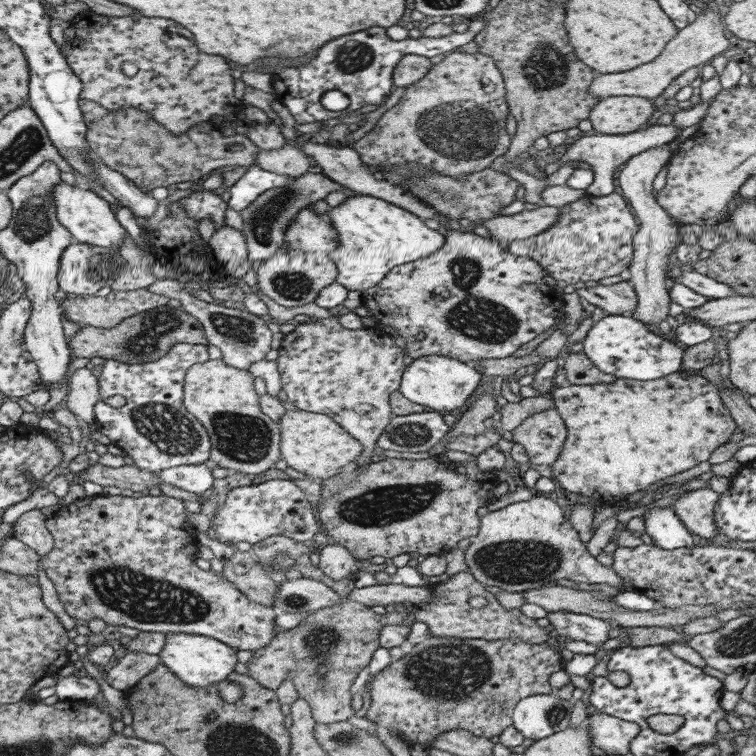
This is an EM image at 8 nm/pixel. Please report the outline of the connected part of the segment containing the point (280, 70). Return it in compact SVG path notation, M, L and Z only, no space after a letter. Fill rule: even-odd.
M474 17L470 19L470 28L464 33L456 33L455 31L450 35L433 38L433 37L419 37L412 38L407 37L403 40L392 40L386 34L387 28L368 28L364 32L354 32L350 36L340 36L328 44L324 44L322 48L316 50L316 56L312 56L306 64L294 65L294 66L257 66L256 71L268 74L272 74L272 88L274 89L274 96L284 107L288 108L292 117L296 119L298 125L308 124L313 122L322 122L329 119L345 116L345 114L351 111L357 111L364 106L378 105L380 106L385 102L391 94L393 81L392 73L394 67L400 62L400 59L407 54L417 54L434 58L438 54L450 53L454 48L464 46L468 42L475 40L476 34L480 32L481 28L484 28L485 20L481 17ZM330 90L338 90L344 93L346 97L350 98L350 106L342 112L332 112L332 110L326 110L322 106L320 99Z

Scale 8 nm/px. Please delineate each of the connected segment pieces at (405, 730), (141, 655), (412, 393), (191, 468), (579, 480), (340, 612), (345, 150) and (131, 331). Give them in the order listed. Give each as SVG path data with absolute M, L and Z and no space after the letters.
M428 636L423 642L412 647L410 653L396 661L371 678L369 694L370 708L365 717L376 726L398 730L399 737L407 745L430 747L435 738L455 728L473 732L474 735L490 739L500 736L503 730L513 725L512 715L516 704L524 698L542 694L552 694L549 676L564 670L566 660L548 643L532 644L520 639L486 641L481 639L464 640L458 638L438 638Z
M125 652L118 663L108 670L104 678L112 688L127 690L144 678L156 665L159 665L159 655L145 652Z
M420 356L406 366L399 391L410 402L444 413L468 404L468 398L475 394L480 379L480 372L473 369L471 364L446 356Z
M210 461L202 464L186 464L156 471L155 475L166 484L178 486L178 488L188 490L188 492L202 493L208 490L214 482L215 478L212 476L214 465Z
M692 369L678 370L672 374L663 376L659 379L649 381L637 381L630 379L616 379L614 382L598 383L593 385L565 385L558 386L554 394L552 394L552 400L557 406L557 411L560 413L562 420L567 426L567 437L559 454L556 462L550 464L552 467L553 480L557 486L560 486L565 493L574 493L580 496L580 498L586 498L590 501L601 504L617 504L624 501L628 495L632 493L645 490L646 486L654 484L659 480L664 480L674 474L680 474L680 472L686 472L690 468L694 468L700 462L708 460L710 454L718 448L718 446L729 442L731 434L738 427L735 420L732 418L730 411L725 407L722 399L719 395L719 389L716 385L712 384L706 377L694 372Z
M280 535L268 537L254 543L252 553L262 565L270 565L272 559L279 554L289 554L292 559L296 559L293 571L295 577L307 577L326 584L334 589L342 602L312 612L296 628L278 634L261 649L253 650L252 659L246 663L247 674L260 682L264 688L274 691L278 690L287 678L291 678L296 692L300 694L300 699L310 705L317 723L346 721L356 712L351 709L353 696L348 691L354 679L360 674L360 670L368 666L372 654L381 646L378 641L380 629L389 625L401 625L404 617L401 617L397 611L378 615L374 613L372 607L352 602L349 595L355 588L354 579L332 580L323 574L309 560L304 543L297 540Z
M301 137L297 142L299 142L299 146L304 151L304 155L314 159L318 163L324 175L348 190L353 191L355 194L375 196L376 198L388 201L390 204L395 204L407 212L412 212L412 214L422 220L434 219L439 221L440 215L433 208L421 202L411 192L407 192L403 186L386 182L384 179L376 180L376 177L369 171L369 168L363 163L360 156L352 147L350 148L342 143L336 143L333 140L324 144L312 144L312 142L308 141L307 137Z
M167 304L135 314L119 322L114 328L96 328L94 325L82 325L78 329L69 329L68 342L71 353L77 358L103 358L116 360L123 364L142 366L145 363L162 359L173 344L207 344L203 326L181 307L173 308Z

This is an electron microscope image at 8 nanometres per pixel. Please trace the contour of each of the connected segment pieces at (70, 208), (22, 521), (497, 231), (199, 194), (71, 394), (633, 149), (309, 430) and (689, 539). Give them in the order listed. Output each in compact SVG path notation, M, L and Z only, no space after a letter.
M64 181L57 182L57 185L53 186L53 198L58 223L68 230L74 242L119 250L124 242L124 235L128 232L117 221L114 210L110 209L110 204L106 200L84 186Z
M40 509L25 512L15 521L15 537L33 548L39 559L48 554L54 546L53 536L47 529L46 518Z
M542 206L534 210L523 210L520 214L501 216L482 223L490 231L491 239L508 244L514 240L524 240L548 230L558 222L560 209L554 206Z
M194 191L192 195L180 199L183 210L190 218L194 218L198 224L203 219L211 220L216 230L220 230L222 226L226 226L225 211L227 210L227 203L222 201L220 191Z
M90 366L76 370L69 379L62 405L84 422L94 423L94 405L100 400L99 380L92 374Z
M656 124L647 129L640 129L623 135L609 135L598 132L586 134L580 137L572 146L568 146L564 157L570 158L570 161L586 162L592 166L595 174L592 184L587 188L588 194L601 197L608 196L618 189L614 185L614 172L620 168L621 164L626 164L632 157L638 154L644 154L648 149L662 147L672 143L681 134L681 129L676 126L664 126Z
M287 410L279 420L281 458L294 470L307 476L330 478L340 472L342 466L356 461L361 455L362 444L348 434L329 416L303 410Z
M655 507L643 514L645 533L654 540L654 545L664 550L694 546L694 538L672 507Z

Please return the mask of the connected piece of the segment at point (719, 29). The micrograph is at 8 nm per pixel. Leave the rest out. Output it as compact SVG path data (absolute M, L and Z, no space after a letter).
M713 3L700 4L702 13L696 14L694 20L679 29L678 34L664 47L664 50L656 57L656 60L638 66L628 72L616 72L616 74L604 74L594 78L590 84L588 93L600 98L610 96L638 96L644 99L658 98L667 86L676 82L683 72L698 65L710 63L710 60L722 54L729 47L729 40L724 35L724 15Z

